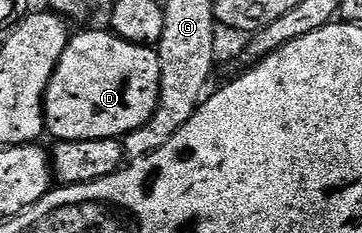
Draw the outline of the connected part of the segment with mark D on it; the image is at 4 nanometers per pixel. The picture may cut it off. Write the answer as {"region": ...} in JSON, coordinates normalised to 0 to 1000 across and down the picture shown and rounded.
{"region":[[[304,129],[215,137],[180,197],[119,412],[119,511],[155,605],[304,601],[392,549],[439,446],[445,283],[425,202],[345,180]]]}

